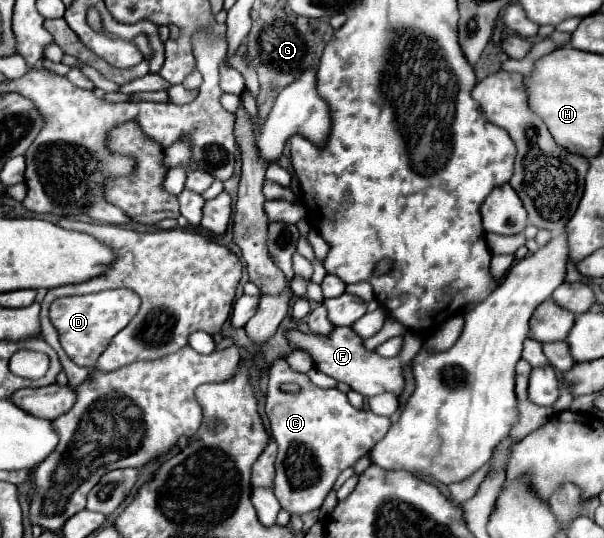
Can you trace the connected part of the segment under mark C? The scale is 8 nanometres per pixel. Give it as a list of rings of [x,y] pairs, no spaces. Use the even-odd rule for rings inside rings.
[[[276,358],[270,366],[270,382],[268,382],[268,392],[266,392],[266,416],[270,420],[270,436],[278,444],[278,456],[276,456],[276,488],[274,494],[278,502],[282,504],[284,510],[290,514],[306,514],[312,510],[318,510],[326,498],[326,494],[334,488],[336,478],[344,468],[350,468],[356,464],[356,460],[364,454],[368,454],[374,444],[386,436],[390,428],[390,420],[386,416],[376,416],[374,412],[368,410],[356,410],[350,406],[346,394],[340,390],[324,390],[318,388],[316,384],[310,382],[306,374],[300,374],[288,366],[284,358]],[[284,382],[298,382],[300,384],[300,394],[288,394],[282,392]]]

